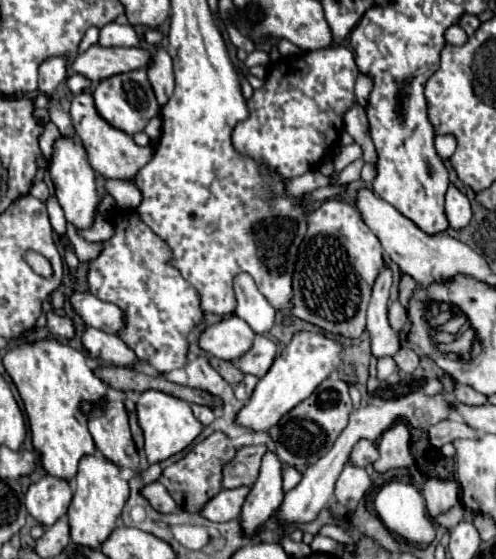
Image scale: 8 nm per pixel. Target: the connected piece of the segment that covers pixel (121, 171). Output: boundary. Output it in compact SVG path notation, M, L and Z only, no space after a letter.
M79 93L73 97L71 101L71 119L73 119L73 127L77 131L77 137L81 139L81 143L85 143L87 149L87 157L91 167L95 169L95 173L107 177L107 179L133 179L137 175L137 171L149 163L149 159L153 157L153 147L139 147L131 135L123 133L121 129L109 125L95 109L93 103L93 95L91 93Z

